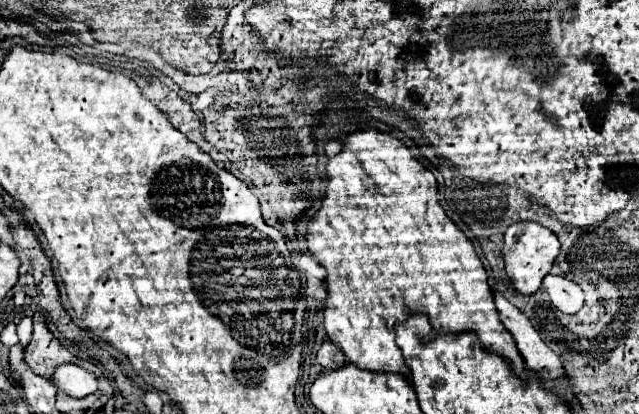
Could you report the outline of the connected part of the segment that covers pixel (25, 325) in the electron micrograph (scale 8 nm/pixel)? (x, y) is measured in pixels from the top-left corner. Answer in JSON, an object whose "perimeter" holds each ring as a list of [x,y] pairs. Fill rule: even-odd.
{"perimeter":[[[23,316],[23,318],[19,320],[19,324],[17,324],[19,342],[21,342],[23,346],[27,346],[27,344],[29,344],[29,340],[31,340],[31,332],[33,332],[33,322],[31,322],[31,316]]]}

